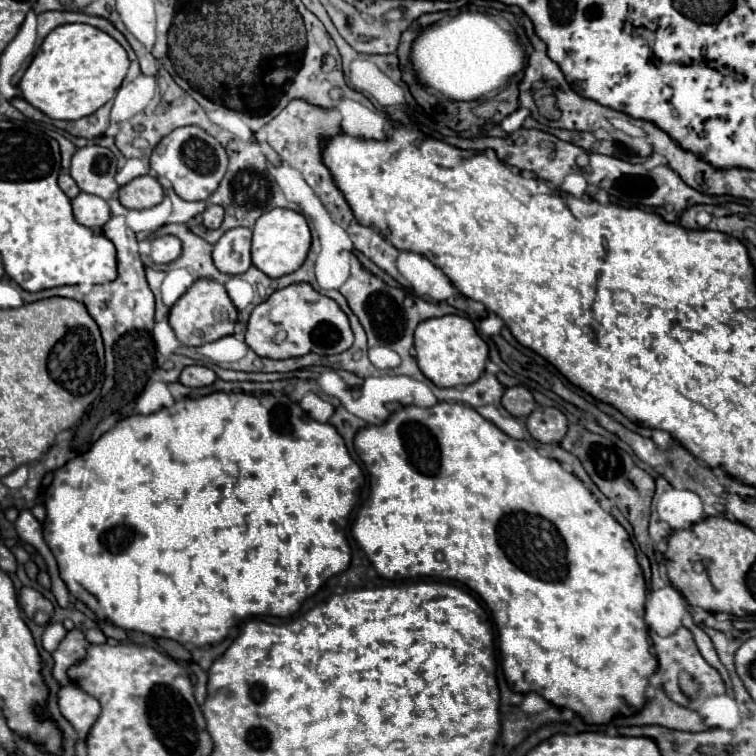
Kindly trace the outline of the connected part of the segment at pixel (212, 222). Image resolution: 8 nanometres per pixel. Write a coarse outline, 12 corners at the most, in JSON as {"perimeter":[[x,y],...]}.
{"perimeter":[[207,206],[201,214],[207,230],[217,230],[223,222],[221,206]]}

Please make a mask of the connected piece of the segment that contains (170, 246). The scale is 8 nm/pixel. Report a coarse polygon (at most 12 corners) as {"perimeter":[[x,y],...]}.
{"perimeter":[[175,236],[151,240],[151,258],[167,264],[181,254]]}

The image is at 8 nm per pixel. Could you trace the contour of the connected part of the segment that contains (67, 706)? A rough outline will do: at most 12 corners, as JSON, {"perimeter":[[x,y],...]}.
{"perimeter":[[77,684],[59,690],[61,714],[85,742],[101,704]]}

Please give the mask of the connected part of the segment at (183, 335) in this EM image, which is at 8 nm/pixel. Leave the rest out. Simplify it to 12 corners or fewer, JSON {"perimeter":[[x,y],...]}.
{"perimeter":[[195,280],[169,312],[183,346],[233,334],[237,310],[215,280]]}

